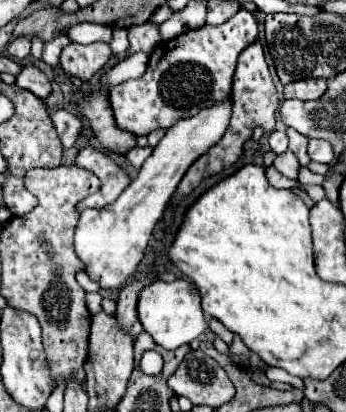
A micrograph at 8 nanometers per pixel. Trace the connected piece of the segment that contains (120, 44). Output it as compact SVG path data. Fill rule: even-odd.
M113 28L113 38L110 42L110 47L114 54L121 54L129 48L127 29Z

